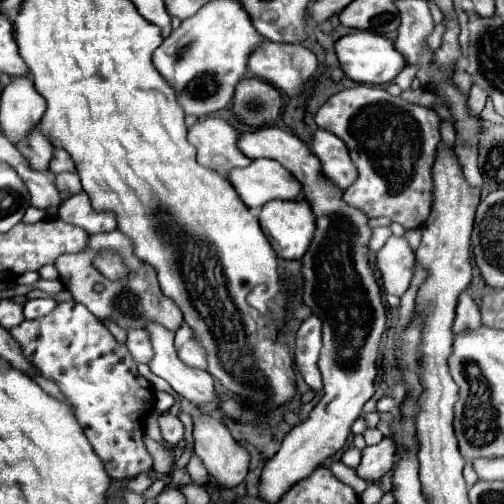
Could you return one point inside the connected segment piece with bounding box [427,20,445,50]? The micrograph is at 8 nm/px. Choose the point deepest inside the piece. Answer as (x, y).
(434, 40)

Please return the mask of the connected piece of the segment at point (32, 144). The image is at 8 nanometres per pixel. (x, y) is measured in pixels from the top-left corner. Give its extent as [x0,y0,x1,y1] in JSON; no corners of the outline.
[15,126,53,170]

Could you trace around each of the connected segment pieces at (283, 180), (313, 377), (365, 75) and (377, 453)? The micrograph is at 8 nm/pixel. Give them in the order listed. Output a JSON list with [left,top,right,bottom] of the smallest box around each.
[[227,158,301,208],[295,316,321,392],[335,32,405,84],[357,436,395,482]]

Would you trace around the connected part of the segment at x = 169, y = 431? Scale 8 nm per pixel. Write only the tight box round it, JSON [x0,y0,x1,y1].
[159,414,185,446]

